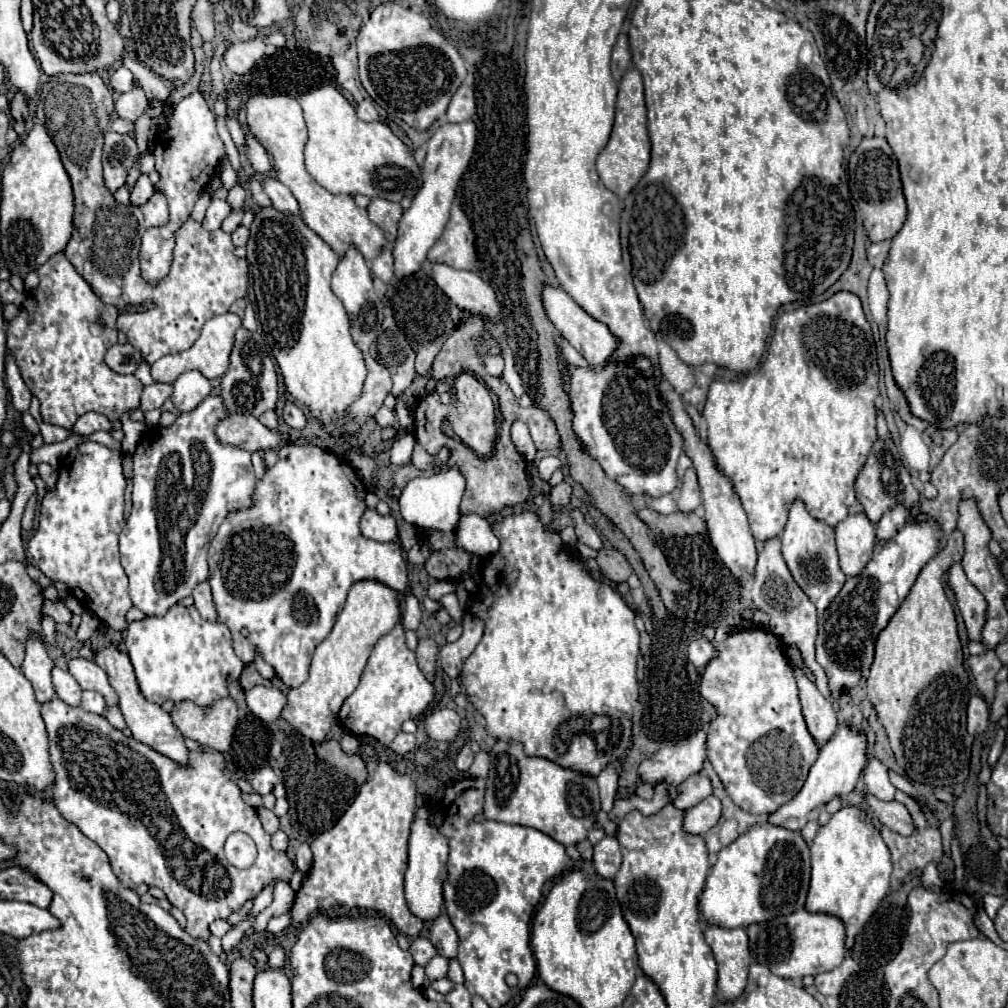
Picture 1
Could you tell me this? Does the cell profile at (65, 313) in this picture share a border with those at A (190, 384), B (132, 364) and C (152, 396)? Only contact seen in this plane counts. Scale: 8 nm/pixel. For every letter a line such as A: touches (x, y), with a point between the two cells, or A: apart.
A: apart
B: touches (110, 367)
C: touches (139, 397)

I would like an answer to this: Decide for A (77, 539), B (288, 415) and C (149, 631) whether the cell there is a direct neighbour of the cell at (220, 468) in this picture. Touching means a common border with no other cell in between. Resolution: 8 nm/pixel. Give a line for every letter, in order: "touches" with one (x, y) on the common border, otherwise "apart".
A: touches (122, 566)
B: apart
C: touches (165, 613)

